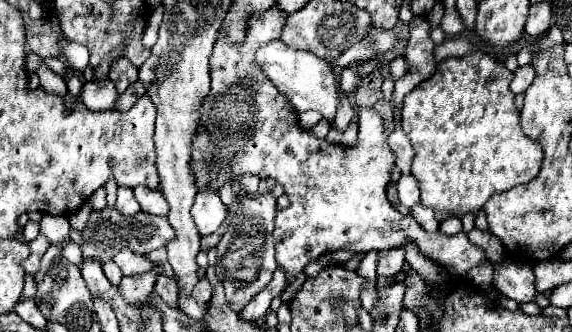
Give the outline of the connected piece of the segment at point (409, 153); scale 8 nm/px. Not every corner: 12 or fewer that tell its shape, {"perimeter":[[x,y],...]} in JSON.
{"perimeter":[[397,126],[389,134],[389,148],[395,152],[395,166],[409,174],[413,148]]}

